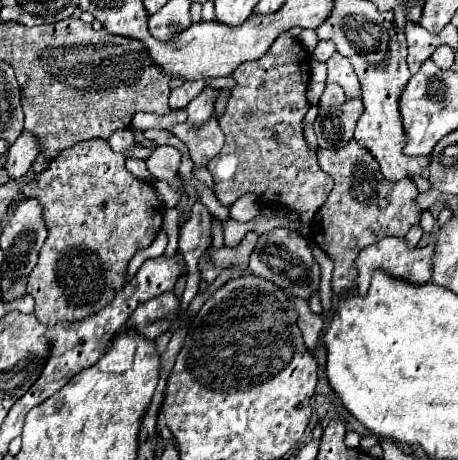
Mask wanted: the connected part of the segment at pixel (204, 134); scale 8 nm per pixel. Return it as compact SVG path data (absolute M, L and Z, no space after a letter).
M211 115L211 119L201 127L191 127L187 123L181 123L177 127L171 127L169 133L181 139L189 147L191 159L199 167L205 167L221 151L225 141L215 115Z

